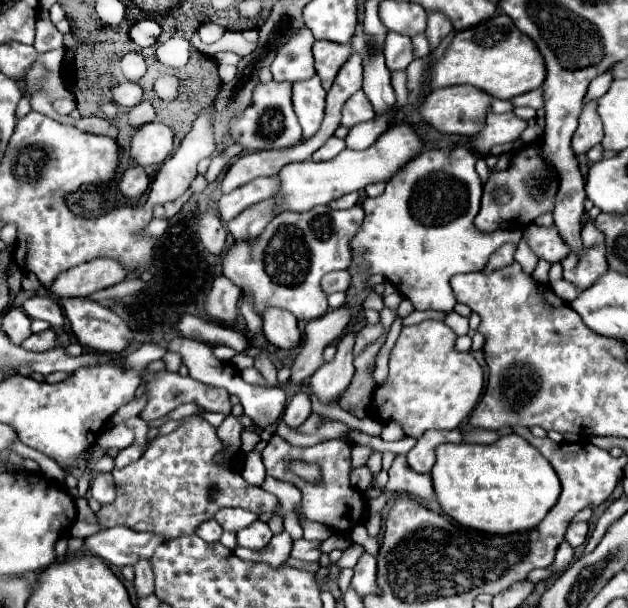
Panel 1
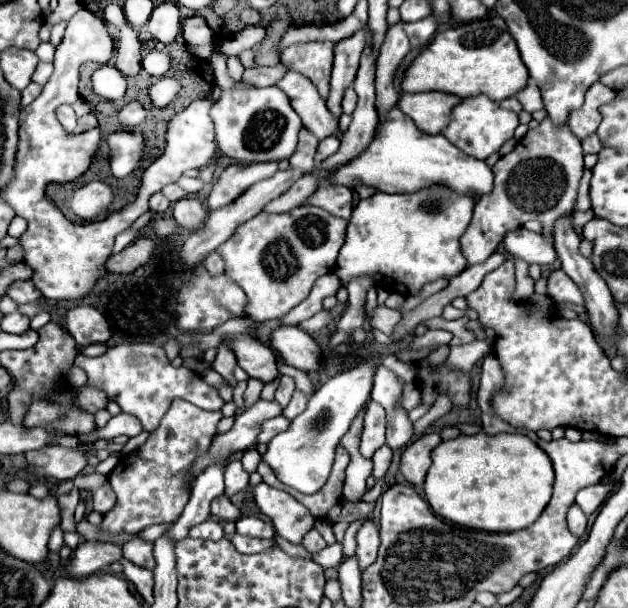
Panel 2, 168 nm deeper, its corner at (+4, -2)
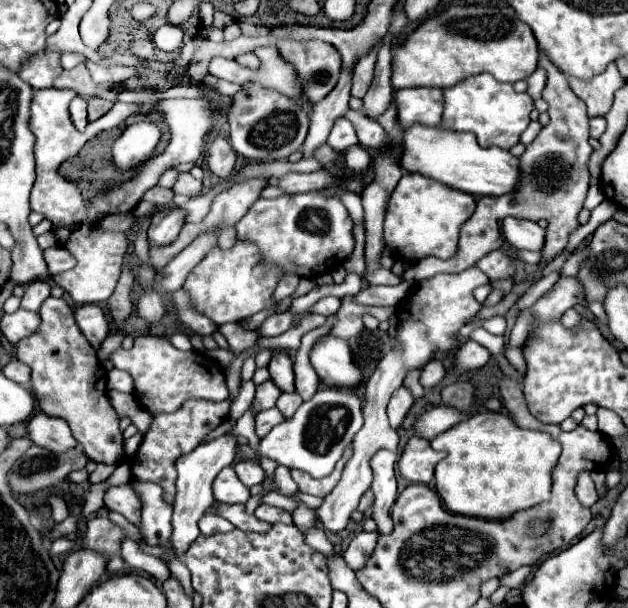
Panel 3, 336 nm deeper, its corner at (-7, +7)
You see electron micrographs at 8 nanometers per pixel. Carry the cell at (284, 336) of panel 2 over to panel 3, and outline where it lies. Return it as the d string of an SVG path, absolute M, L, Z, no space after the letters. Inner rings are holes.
M332 335L320 337L310 351L310 363L328 387L356 389L362 383L362 369L356 367L344 339Z

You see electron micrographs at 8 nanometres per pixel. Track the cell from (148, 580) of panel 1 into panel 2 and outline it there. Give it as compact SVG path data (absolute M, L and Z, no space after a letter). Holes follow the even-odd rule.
M133 538L131 542L123 544L123 556L137 564L139 568L147 568L147 570L153 570L155 568L155 558L153 558L153 544L149 542L143 542L139 538Z

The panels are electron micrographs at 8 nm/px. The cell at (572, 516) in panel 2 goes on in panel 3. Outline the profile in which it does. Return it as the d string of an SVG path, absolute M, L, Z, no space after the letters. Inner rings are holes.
M580 471L578 473L578 483L576 483L576 495L584 507L592 507L598 501L598 493L594 487L594 481L590 477L590 471Z

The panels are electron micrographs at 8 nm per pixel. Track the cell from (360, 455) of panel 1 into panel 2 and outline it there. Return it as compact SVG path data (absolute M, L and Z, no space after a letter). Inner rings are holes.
M373 400L367 404L365 412L365 428L361 434L359 452L363 458L371 458L377 448L385 444L385 410Z

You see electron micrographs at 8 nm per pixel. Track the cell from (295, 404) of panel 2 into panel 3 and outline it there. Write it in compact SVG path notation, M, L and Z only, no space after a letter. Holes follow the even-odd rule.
M328 317L326 325L306 333L302 337L302 345L294 357L294 373L296 373L296 391L302 395L304 401L312 399L312 395L318 391L318 385L320 385L320 377L316 375L314 367L310 365L310 349L314 345L314 341L322 335L326 335L330 329L332 329L332 321L334 317Z

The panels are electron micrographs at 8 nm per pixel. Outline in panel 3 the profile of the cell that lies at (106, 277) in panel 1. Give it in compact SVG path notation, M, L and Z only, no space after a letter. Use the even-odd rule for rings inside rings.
M164 207L156 211L148 227L150 245L160 247L172 243L178 237L180 229L184 227L184 219L186 219L186 211L180 207Z

